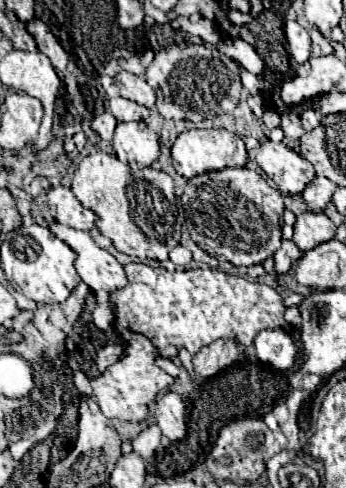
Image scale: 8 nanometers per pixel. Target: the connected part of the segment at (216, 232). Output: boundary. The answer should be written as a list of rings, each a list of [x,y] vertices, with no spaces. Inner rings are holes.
[[[225,168],[217,172],[205,172],[187,182],[187,188],[181,196],[185,218],[195,226],[189,228],[193,242],[205,250],[209,256],[231,262],[235,266],[253,266],[271,258],[281,246],[281,222],[283,222],[283,196],[271,188],[261,174],[249,168]]]

